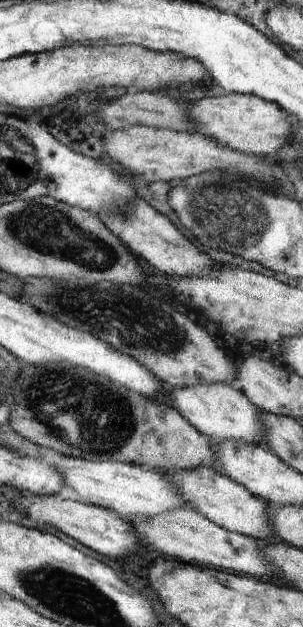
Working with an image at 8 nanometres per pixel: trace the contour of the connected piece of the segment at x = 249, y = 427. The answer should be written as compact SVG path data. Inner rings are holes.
M216 382L176 388L172 403L192 427L214 441L234 440L265 446L260 410L235 385Z

